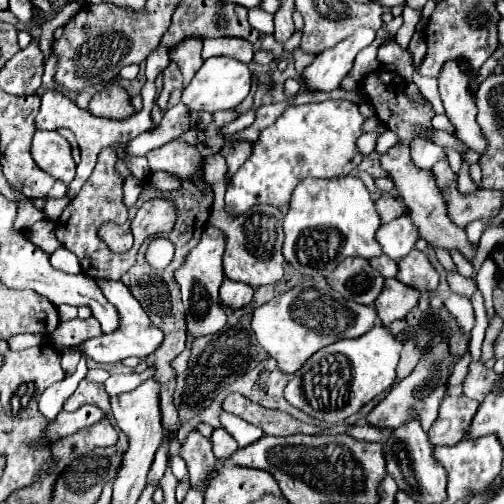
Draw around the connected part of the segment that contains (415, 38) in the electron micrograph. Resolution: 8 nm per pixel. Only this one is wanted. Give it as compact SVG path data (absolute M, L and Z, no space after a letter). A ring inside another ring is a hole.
M414 33L414 35L412 35L410 45L408 45L408 51L412 53L414 65L418 67L418 65L420 65L420 59L424 59L424 55L426 55L426 41L424 41L424 37L422 37L420 33Z

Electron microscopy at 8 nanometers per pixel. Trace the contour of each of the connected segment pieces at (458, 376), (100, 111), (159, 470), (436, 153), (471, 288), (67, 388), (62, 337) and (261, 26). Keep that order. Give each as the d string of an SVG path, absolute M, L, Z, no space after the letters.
M466 351L466 353L462 355L462 359L454 365L454 371L452 371L450 379L448 379L448 387L462 383L462 379L464 379L464 377L466 377L466 373L468 373L468 365L470 365L470 353Z
M110 85L106 91L94 95L94 99L88 105L88 111L104 119L126 119L136 113L130 105L128 93L118 85Z
M166 438L163 439L163 443L160 445L160 451L156 451L156 457L154 457L154 463L150 467L150 473L148 473L148 483L150 485L158 485L164 471L166 471L166 463L168 463L168 450L170 444Z
M414 139L410 151L412 151L414 163L422 169L430 169L440 159L448 159L444 147L438 147L438 145L434 145L430 141L424 141L424 139Z
M460 273L448 275L448 285L450 285L452 293L462 295L466 299L472 299L472 295L476 293L476 281L474 279L464 279Z
M81 353L81 358L76 371L74 371L72 375L64 377L60 383L50 385L50 387L42 393L42 397L40 397L40 409L44 409L44 417L54 419L54 417L62 411L64 401L66 401L66 399L76 391L78 383L86 377L87 372L88 367L86 357Z
M88 317L84 321L72 319L66 323L60 323L52 333L52 341L54 345L60 345L60 347L76 347L80 341L88 341L100 335L102 335L100 323L94 317Z
M264 9L248 11L248 19L250 19L250 25L252 25L256 31L264 33L264 35L268 35L268 33L274 31L274 17L272 17L270 13L266 13Z

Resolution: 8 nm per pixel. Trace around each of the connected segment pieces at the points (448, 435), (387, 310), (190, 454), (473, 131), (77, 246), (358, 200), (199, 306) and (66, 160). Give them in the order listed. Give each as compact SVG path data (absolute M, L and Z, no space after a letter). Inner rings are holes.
M448 395L442 405L440 405L440 415L438 419L432 423L428 437L430 437L430 445L438 447L438 445L446 445L452 447L456 443L460 443L470 429L472 417L476 415L480 403L476 403L474 399L468 399L464 395L452 397Z
M386 279L380 297L376 299L374 307L378 317L384 325L390 325L396 319L404 319L412 307L416 307L420 293L414 287L400 283L398 279Z
M192 431L180 447L180 457L188 465L190 485L204 493L208 487L208 473L216 475L218 469L218 459L212 453L210 441L204 439L198 431Z
M452 61L444 65L444 71L440 71L438 87L442 95L442 103L446 109L446 117L456 127L456 137L468 145L468 149L476 153L484 153L488 147L488 141L476 123L476 103L474 97L470 97L466 83L468 83L468 67L466 63Z
M106 148L99 153L91 176L84 183L84 187L80 189L80 193L70 201L66 211L60 215L54 231L56 231L55 235L58 237L58 241L66 249L76 253L84 275L90 275L92 279L120 281L122 275L136 263L136 251L140 247L140 241L134 241L134 245L124 253L114 253L112 249L108 249L108 245L97 234L100 226L108 221L116 221L118 225L122 225L128 219L128 209L122 203L122 177L114 171L114 163L116 163L114 149ZM60 231L70 231L70 239L60 239L60 237L64 237Z
M308 177L292 193L292 203L284 219L284 259L302 275L328 277L332 267L342 263L346 257L380 257L382 247L376 241L380 225L382 221L376 213L374 201L358 177Z
M206 227L200 243L188 253L186 261L176 271L176 281L182 289L182 303L186 307L186 329L192 335L192 339L214 335L222 331L226 325L226 313L218 297L218 289L224 281L222 253L224 253L224 237L214 227Z
M36 131L30 153L44 173L70 185L76 175L76 163L70 153L70 143L64 137L56 131Z

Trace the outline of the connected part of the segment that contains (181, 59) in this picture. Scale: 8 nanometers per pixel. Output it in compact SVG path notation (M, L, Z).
M190 37L178 43L176 47L170 49L170 59L178 63L182 75L184 75L184 85L190 83L194 73L202 67L204 59L200 57L202 53L202 37Z

